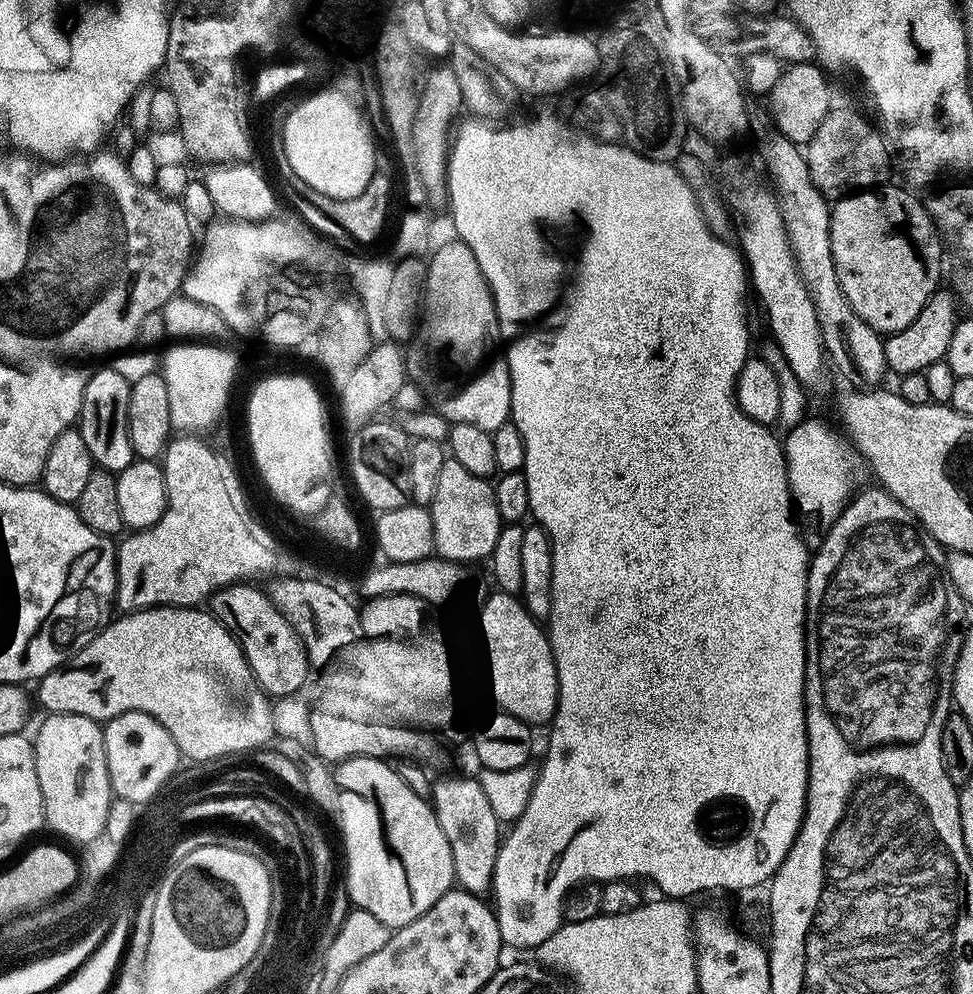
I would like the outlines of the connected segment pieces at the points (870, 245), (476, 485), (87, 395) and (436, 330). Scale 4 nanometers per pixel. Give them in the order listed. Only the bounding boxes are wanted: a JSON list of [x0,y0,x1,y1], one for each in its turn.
[[830,187,942,334],[430,459,502,562],[78,366,134,474],[406,238,498,417]]

